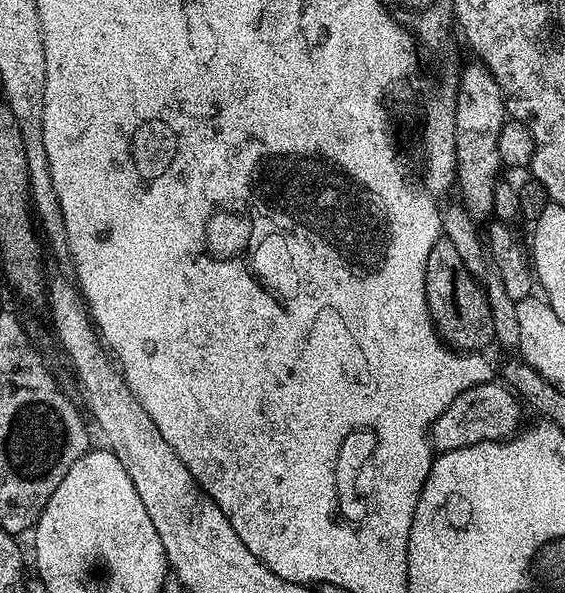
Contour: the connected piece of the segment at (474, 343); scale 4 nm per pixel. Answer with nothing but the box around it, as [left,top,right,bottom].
[425,238,495,354]

